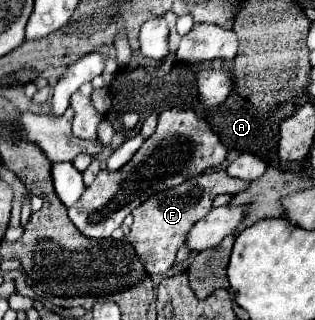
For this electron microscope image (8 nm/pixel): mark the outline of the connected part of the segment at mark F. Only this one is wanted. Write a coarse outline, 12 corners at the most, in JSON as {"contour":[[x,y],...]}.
{"contour":[[221,169],[133,209],[125,241],[147,273],[173,267],[187,231],[247,181]]}

